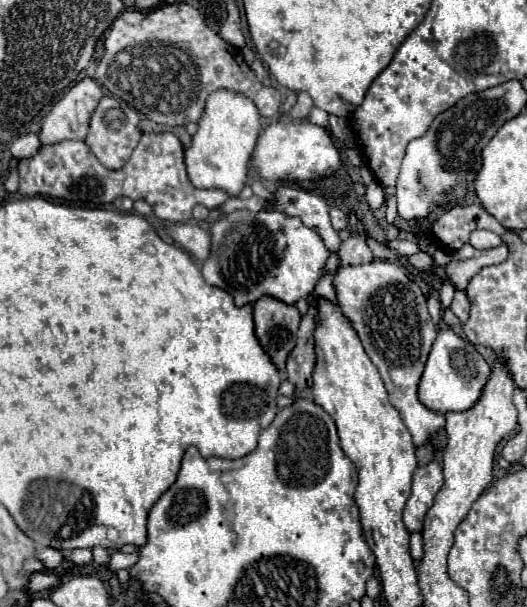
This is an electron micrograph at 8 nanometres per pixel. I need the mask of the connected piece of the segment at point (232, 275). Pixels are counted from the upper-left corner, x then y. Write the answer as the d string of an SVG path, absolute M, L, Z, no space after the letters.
M236 210L216 220L210 232L212 252L202 264L204 280L230 292L236 306L254 304L262 294L284 300L286 304L310 298L330 256L316 230L306 228L300 218L288 218L282 212Z

